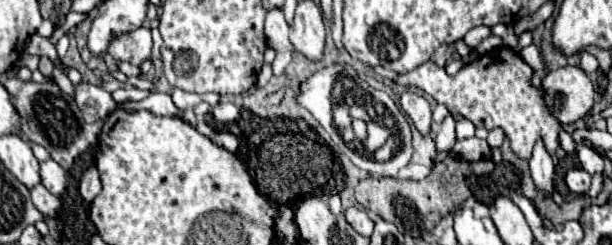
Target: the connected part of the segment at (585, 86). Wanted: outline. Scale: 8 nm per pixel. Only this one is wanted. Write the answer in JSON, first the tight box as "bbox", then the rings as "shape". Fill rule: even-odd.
{"bbox":[542,65,596,125],"shape":[[[566,65],[544,75],[542,93],[550,113],[562,125],[568,125],[592,109],[596,89],[580,67]]]}

